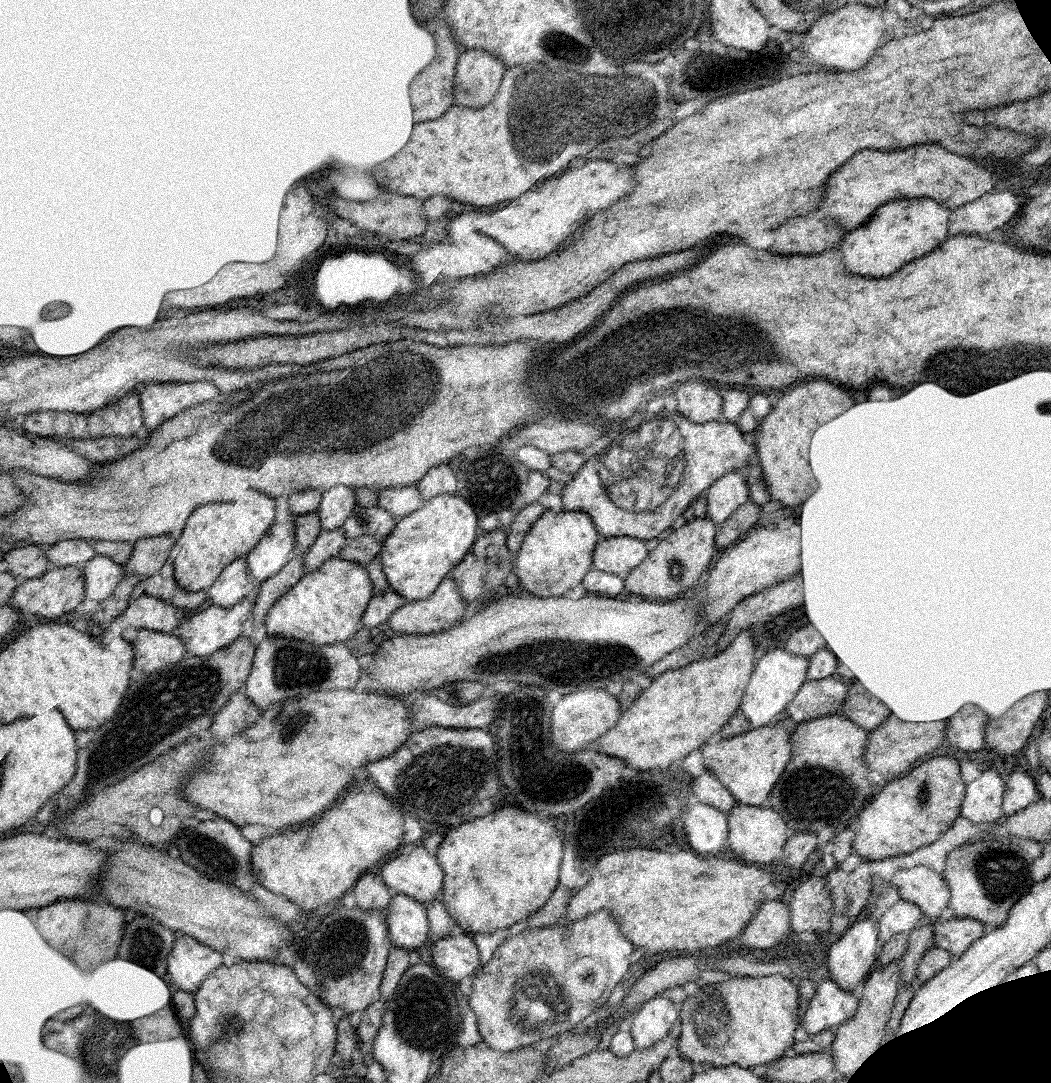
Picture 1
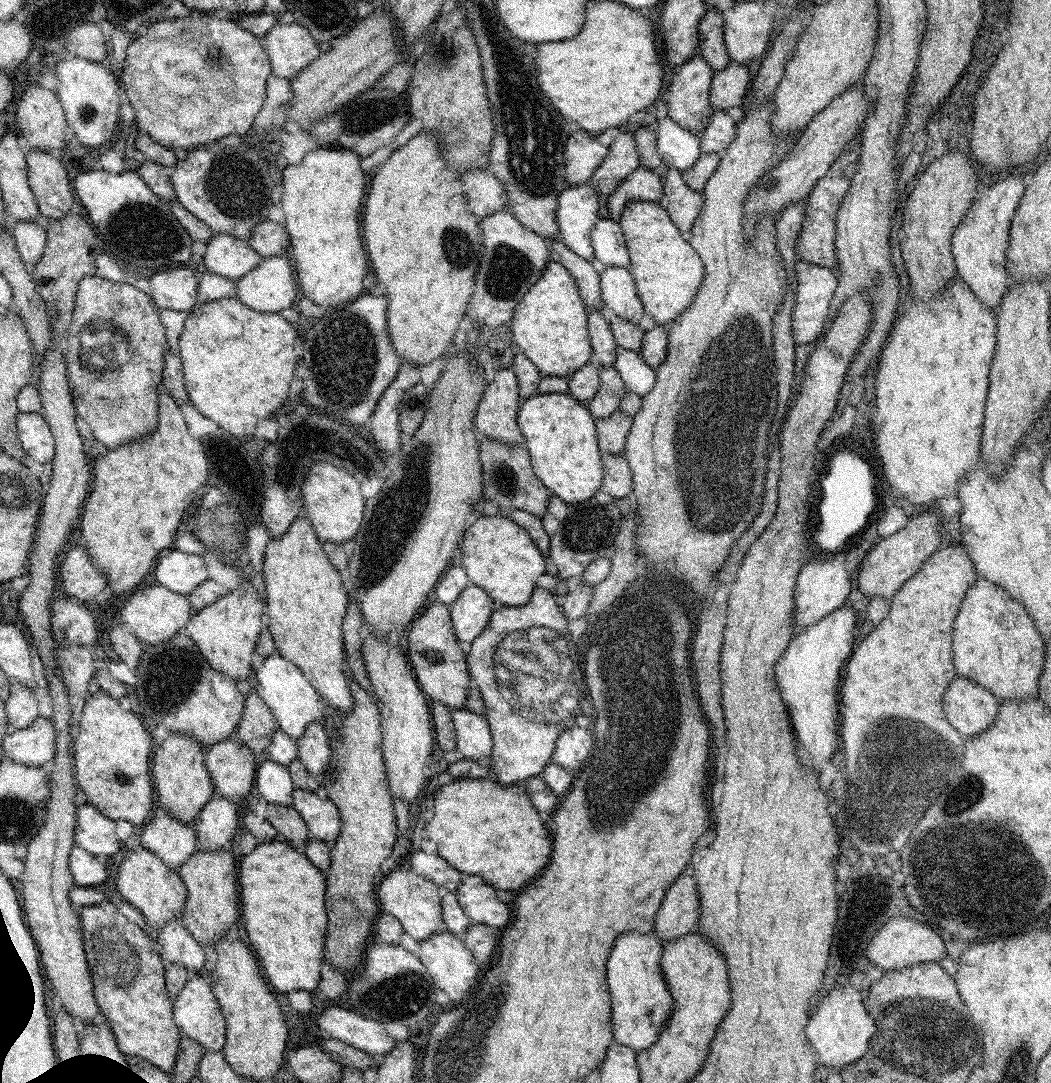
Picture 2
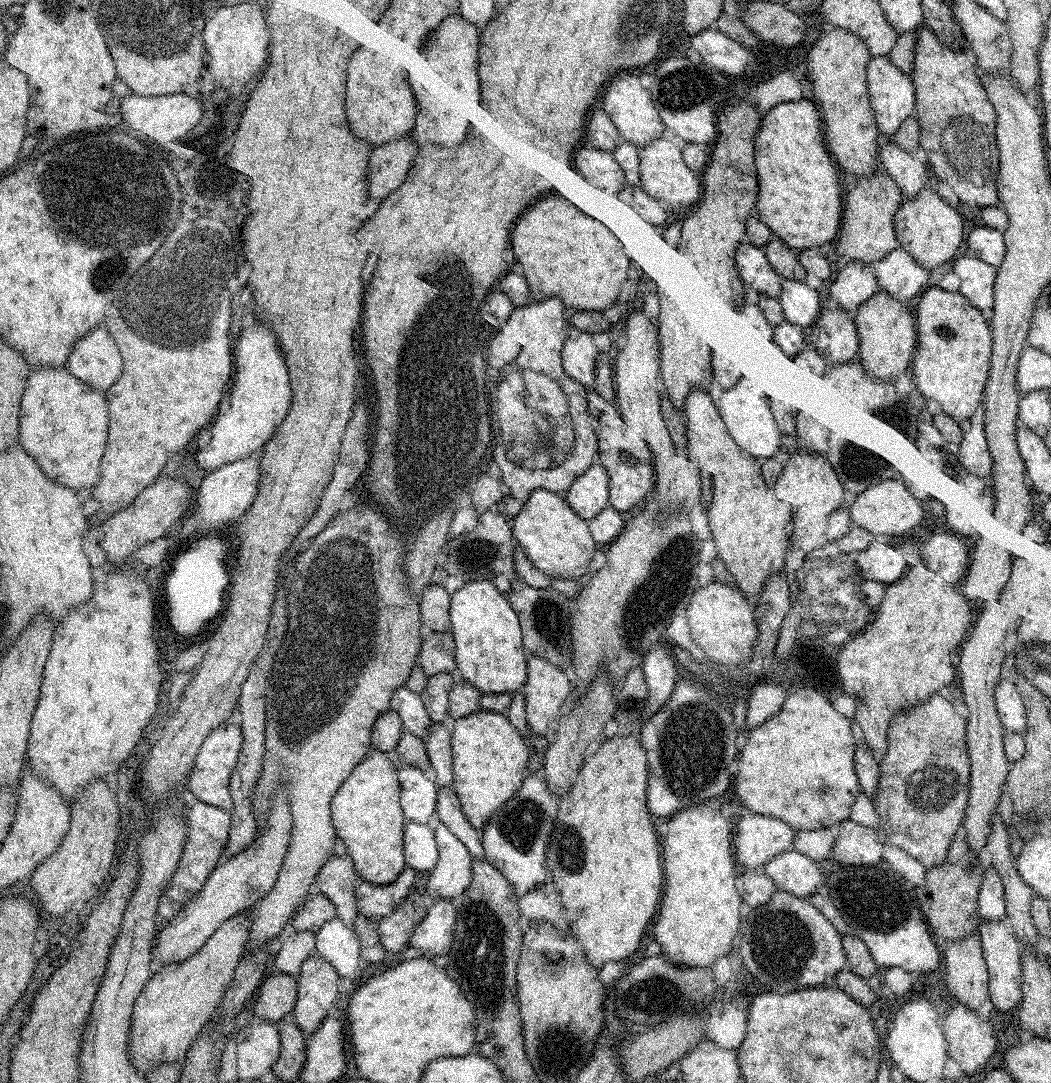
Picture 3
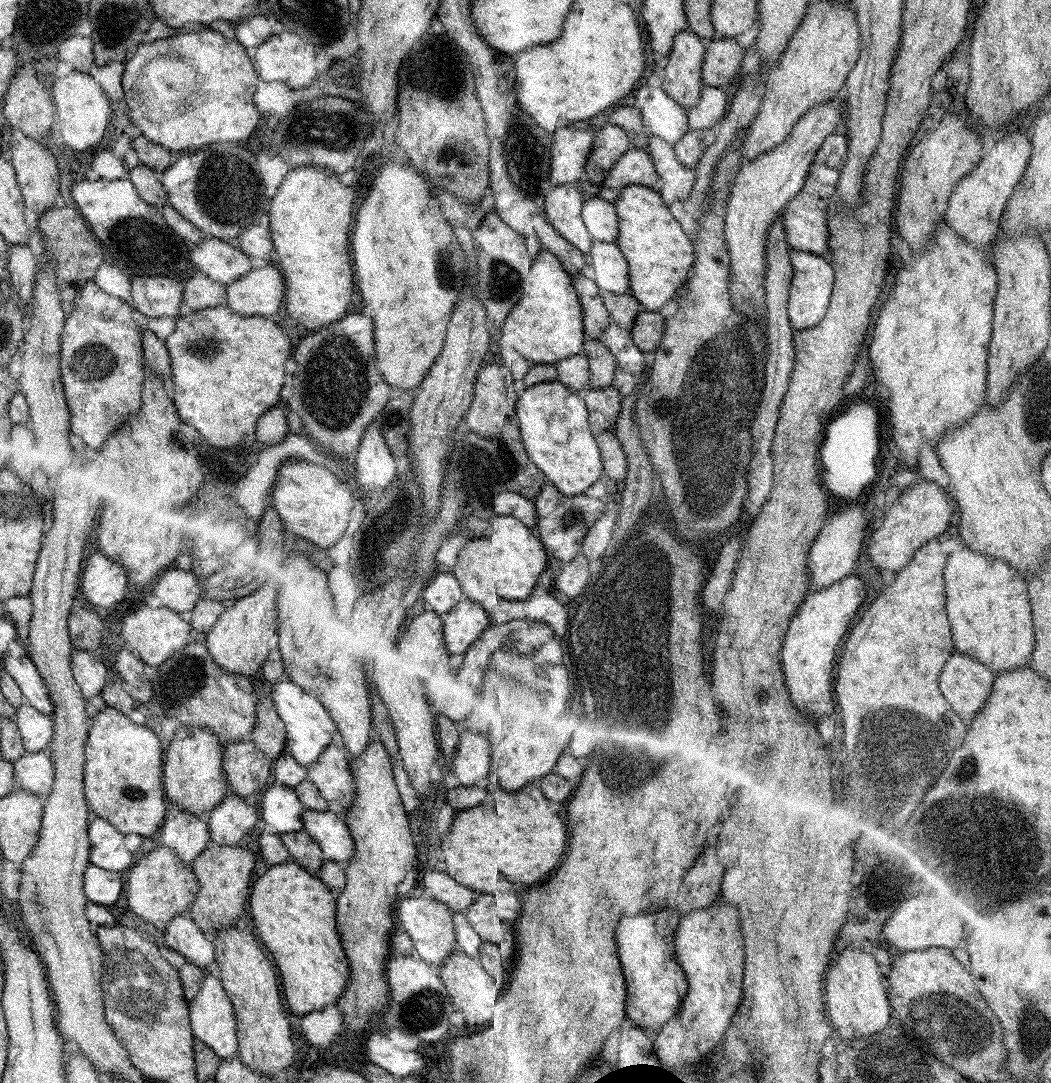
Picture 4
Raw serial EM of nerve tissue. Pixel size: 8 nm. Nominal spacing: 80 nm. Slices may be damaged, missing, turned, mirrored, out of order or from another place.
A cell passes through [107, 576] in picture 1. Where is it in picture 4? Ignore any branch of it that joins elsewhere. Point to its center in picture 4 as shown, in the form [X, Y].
[661, 116]

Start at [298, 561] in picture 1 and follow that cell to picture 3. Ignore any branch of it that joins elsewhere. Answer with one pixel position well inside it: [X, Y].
[447, 807]

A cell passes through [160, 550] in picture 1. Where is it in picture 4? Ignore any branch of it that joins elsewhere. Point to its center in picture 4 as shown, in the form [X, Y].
[677, 181]

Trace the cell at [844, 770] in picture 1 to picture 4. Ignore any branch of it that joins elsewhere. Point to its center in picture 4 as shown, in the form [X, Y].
[193, 687]

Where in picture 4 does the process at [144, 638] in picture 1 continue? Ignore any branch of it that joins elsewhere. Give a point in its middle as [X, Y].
[572, 146]

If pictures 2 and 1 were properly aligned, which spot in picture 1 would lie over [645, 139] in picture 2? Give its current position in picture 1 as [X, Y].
[104, 617]

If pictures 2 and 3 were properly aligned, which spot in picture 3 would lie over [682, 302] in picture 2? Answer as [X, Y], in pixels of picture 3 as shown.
[353, 774]

